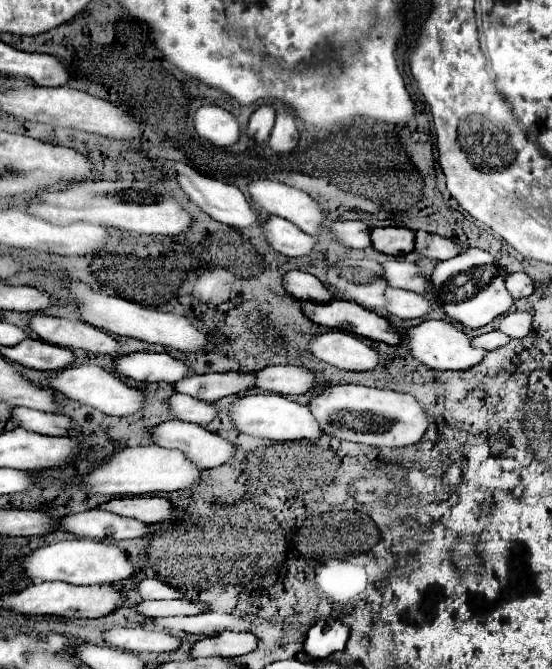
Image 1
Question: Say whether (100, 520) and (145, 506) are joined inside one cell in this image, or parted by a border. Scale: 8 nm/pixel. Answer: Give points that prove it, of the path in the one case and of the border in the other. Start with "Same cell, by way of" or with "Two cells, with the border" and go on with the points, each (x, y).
Two cells, with the border (99, 508), (100, 510), (112, 511), (112, 514), (123, 515), (124, 518), (135, 518), (138, 519), (140, 522), (150, 524)

